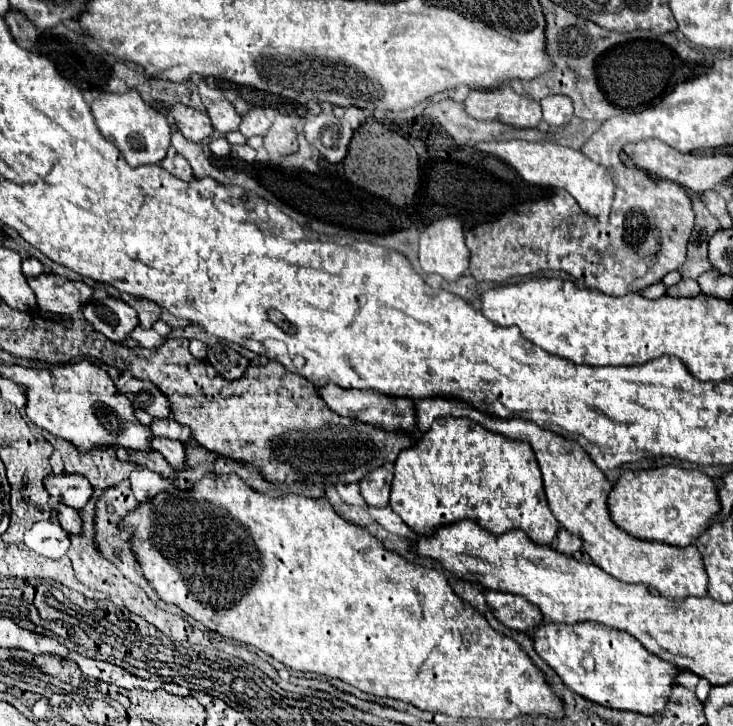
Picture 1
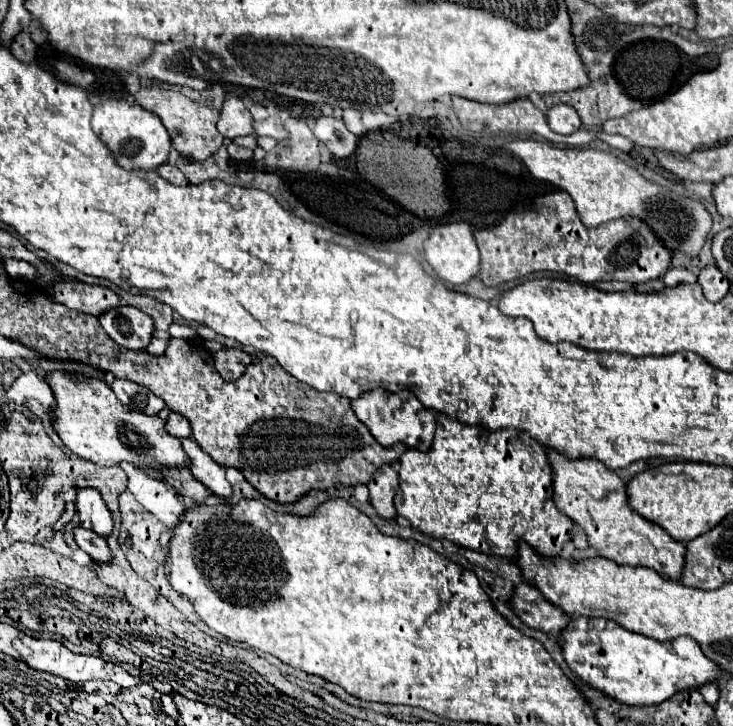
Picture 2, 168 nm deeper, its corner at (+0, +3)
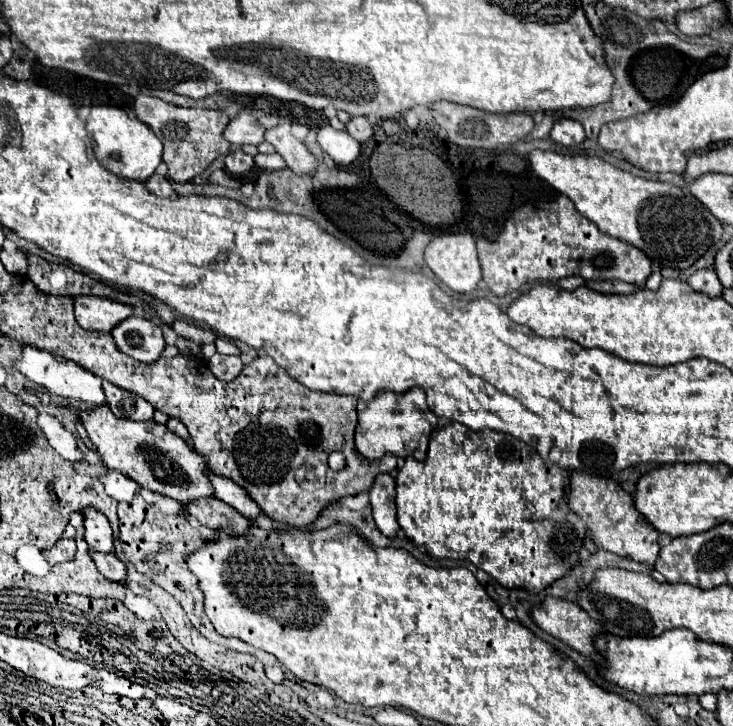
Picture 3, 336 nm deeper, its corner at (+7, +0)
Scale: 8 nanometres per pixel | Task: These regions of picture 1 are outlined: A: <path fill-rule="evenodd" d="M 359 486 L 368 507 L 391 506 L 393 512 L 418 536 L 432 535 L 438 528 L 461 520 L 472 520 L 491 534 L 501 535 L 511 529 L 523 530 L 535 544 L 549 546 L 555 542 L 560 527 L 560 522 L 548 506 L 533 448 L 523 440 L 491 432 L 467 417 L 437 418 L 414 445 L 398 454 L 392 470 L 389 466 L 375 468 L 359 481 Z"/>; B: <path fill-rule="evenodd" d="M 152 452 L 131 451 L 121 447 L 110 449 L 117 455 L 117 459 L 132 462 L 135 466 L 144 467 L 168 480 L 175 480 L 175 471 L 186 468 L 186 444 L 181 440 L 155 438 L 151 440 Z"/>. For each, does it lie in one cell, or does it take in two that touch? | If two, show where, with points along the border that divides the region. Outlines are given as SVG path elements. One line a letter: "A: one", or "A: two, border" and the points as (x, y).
A: two, border (392, 469), (393, 476), (388, 504)
B: two, border (154, 451), (158, 451), (175, 470)

